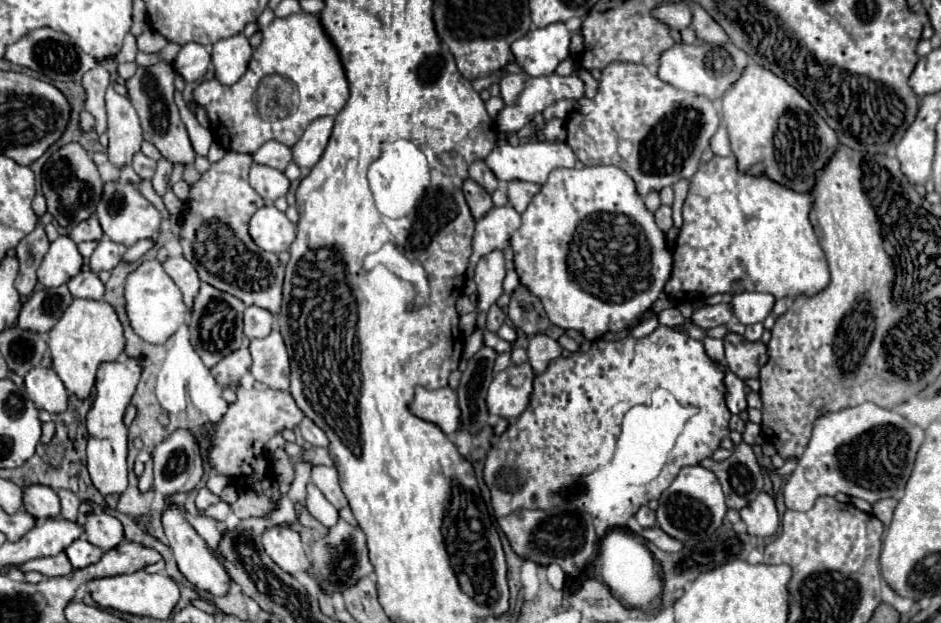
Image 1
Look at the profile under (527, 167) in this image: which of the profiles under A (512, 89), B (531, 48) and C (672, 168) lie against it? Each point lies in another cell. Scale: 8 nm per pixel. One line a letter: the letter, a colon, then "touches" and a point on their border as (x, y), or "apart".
A: apart
B: apart
C: touches (572, 150)

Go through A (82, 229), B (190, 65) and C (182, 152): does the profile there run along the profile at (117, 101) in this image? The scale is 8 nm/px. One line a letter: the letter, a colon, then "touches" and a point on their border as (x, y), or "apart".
A: apart
B: apart
C: touches (138, 117)

